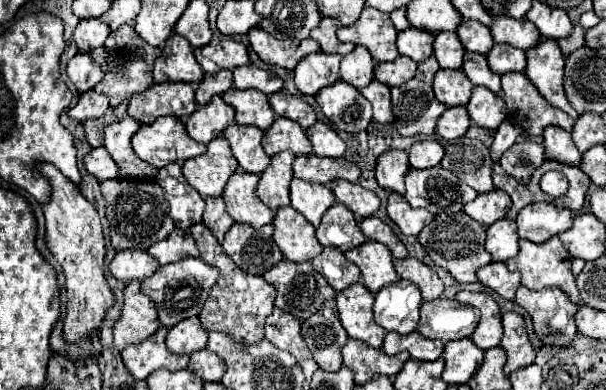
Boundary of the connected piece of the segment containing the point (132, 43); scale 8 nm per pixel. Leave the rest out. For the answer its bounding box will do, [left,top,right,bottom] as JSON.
[91,25,161,107]

